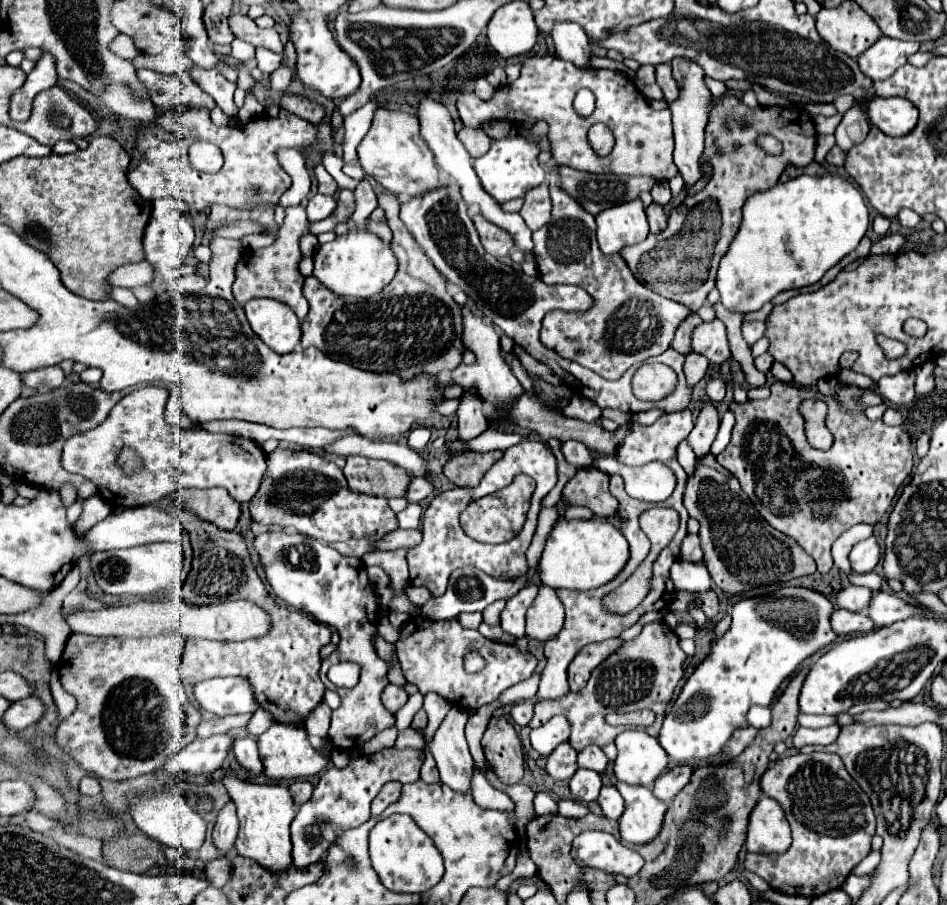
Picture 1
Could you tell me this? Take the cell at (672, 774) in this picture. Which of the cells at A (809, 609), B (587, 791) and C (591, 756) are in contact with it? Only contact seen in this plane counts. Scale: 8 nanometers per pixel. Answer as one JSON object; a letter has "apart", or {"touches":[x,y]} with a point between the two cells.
{"A":{"touches":[682,763]},"B":"apart","C":"apart"}

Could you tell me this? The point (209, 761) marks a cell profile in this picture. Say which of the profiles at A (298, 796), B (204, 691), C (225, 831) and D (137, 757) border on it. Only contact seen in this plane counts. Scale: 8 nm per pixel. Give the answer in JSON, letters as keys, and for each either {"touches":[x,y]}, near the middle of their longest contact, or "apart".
{"A":"apart","B":"apart","C":"apart","D":{"touches":[178,751]}}

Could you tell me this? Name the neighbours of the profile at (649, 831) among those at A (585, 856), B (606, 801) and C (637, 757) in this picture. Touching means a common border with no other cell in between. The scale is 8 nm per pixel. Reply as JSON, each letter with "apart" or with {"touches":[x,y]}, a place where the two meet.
{"A":{"touches":[626,843]},"B":{"touches":[623,800]},"C":{"touches":[635,784]}}

